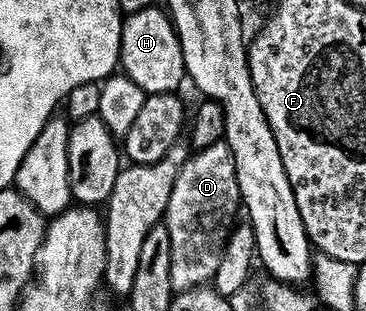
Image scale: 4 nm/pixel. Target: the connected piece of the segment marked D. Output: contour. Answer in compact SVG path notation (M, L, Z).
M224 140L215 142L211 147L196 150L186 159L171 187L171 199L167 199L167 211L163 218L167 235L171 235L171 283L174 294L212 282L215 271L219 271L219 259L223 255L227 239L238 220L237 209L239 213L241 208L239 179L235 179L235 159L231 159L231 151Z

